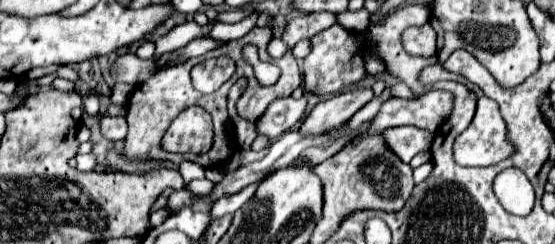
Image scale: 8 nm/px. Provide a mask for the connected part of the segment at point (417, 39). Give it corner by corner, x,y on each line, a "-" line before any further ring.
424,24
420,28
406,30
402,34
402,42
408,54
420,54
420,56
436,54
436,32
432,30
432,24

